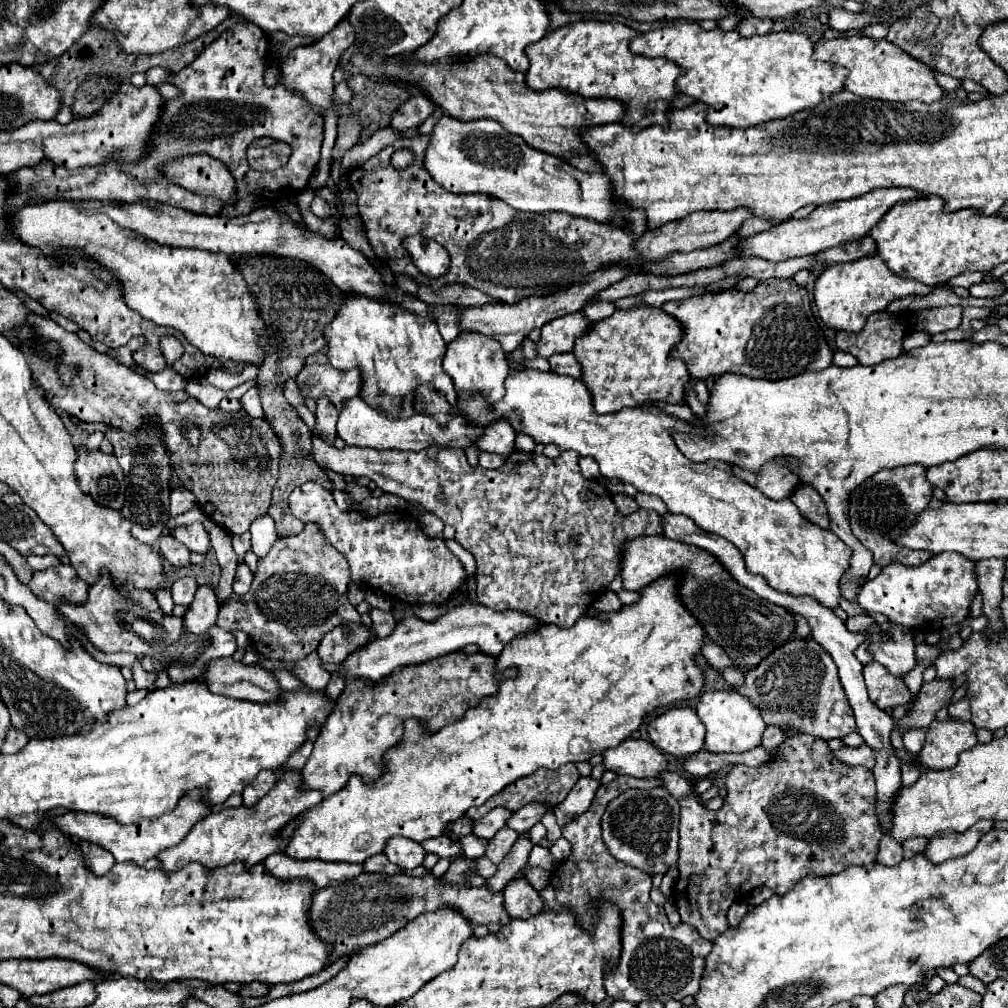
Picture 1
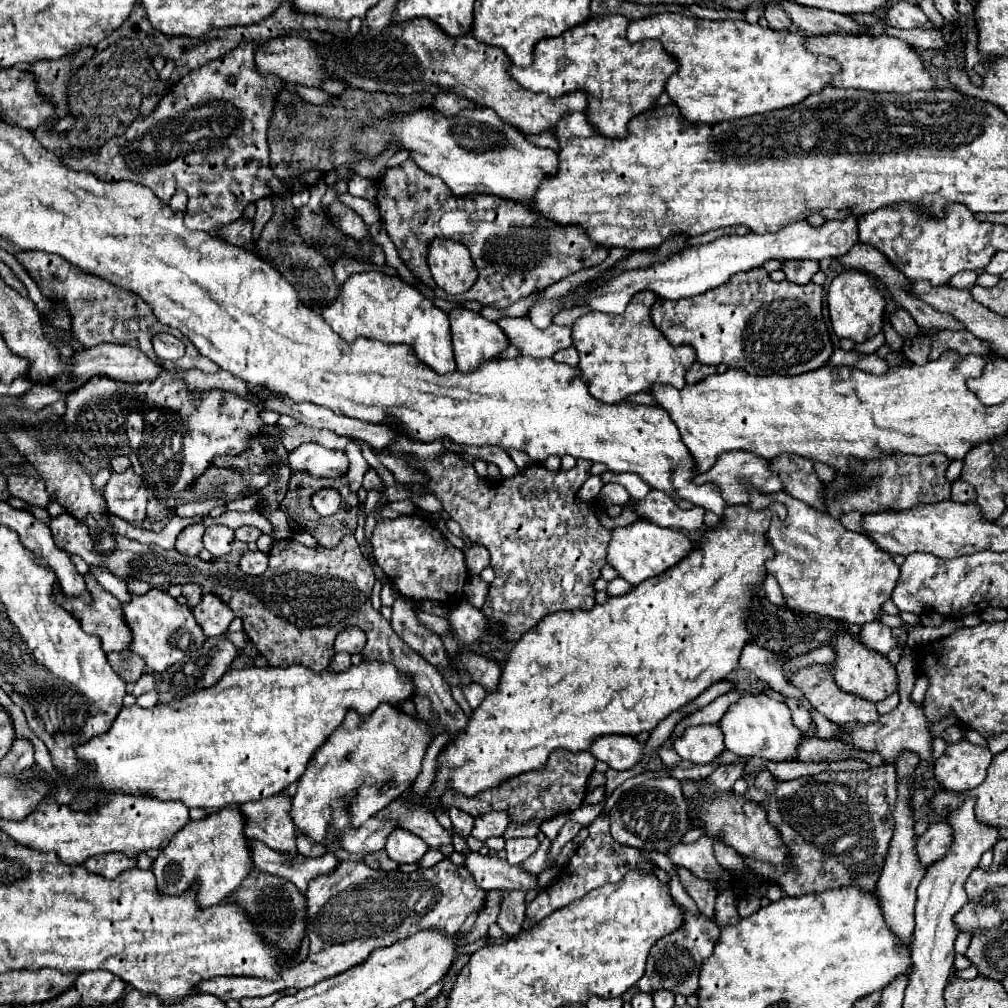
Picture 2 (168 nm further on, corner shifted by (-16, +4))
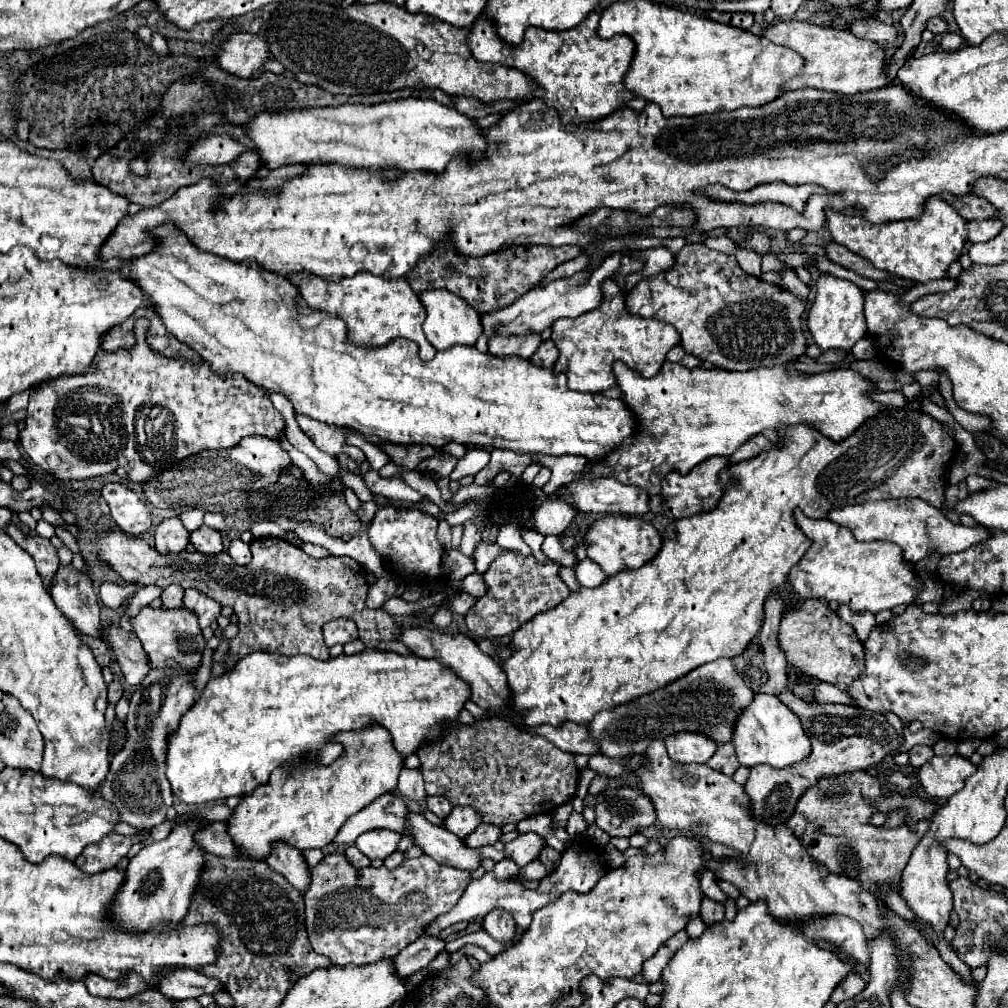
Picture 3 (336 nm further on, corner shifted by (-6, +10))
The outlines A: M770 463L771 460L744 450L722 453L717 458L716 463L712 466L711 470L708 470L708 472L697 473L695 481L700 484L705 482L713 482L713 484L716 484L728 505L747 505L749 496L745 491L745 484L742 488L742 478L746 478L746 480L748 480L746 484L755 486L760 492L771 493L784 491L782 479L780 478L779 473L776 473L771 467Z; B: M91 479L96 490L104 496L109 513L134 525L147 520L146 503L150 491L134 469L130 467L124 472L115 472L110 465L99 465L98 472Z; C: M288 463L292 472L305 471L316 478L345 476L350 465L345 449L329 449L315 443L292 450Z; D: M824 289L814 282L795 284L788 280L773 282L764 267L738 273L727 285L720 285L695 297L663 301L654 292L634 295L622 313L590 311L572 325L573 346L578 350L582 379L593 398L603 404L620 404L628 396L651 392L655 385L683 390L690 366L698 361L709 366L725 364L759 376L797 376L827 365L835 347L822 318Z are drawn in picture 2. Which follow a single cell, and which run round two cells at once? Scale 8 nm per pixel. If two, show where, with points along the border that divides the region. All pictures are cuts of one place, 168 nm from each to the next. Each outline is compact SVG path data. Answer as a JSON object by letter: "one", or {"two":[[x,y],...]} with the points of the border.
{"A":"one","B":{"two":[[111,470],[103,486],[103,494]]},"C":"one","D":{"two":[[659,299],[650,309],[652,322],[672,345],[689,345],[695,351],[696,360]]}}

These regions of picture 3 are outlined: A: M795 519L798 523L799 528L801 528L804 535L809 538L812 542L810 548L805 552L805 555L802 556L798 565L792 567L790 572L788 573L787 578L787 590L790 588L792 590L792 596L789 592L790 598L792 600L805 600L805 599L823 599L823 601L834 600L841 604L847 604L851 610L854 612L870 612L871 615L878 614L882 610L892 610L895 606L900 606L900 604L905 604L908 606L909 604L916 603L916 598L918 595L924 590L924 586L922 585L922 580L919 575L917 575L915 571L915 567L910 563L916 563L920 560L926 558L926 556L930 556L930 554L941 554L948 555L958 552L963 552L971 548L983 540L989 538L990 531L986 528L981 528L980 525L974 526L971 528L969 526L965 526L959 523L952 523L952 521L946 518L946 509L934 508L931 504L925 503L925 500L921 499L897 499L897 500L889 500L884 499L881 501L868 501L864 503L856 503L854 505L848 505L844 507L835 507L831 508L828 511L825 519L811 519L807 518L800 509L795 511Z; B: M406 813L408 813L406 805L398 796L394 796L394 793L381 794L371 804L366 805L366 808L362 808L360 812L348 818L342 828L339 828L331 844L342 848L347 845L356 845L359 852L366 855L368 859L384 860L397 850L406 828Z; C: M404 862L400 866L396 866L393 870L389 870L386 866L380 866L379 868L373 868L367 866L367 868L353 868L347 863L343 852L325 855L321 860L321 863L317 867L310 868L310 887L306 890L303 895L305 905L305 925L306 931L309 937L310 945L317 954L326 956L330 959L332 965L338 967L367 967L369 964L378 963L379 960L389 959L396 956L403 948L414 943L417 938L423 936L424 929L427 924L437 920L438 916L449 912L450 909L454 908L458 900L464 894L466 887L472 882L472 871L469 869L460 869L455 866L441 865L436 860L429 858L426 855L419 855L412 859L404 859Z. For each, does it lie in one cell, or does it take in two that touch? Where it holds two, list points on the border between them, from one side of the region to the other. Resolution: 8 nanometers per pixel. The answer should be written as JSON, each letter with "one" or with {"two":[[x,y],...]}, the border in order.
{"A":{"two":[[825,519],[847,527],[862,541],[892,541],[911,562]]},"B":{"two":[[401,835],[397,831],[385,828],[367,829],[353,842],[354,844]]},"C":"one"}

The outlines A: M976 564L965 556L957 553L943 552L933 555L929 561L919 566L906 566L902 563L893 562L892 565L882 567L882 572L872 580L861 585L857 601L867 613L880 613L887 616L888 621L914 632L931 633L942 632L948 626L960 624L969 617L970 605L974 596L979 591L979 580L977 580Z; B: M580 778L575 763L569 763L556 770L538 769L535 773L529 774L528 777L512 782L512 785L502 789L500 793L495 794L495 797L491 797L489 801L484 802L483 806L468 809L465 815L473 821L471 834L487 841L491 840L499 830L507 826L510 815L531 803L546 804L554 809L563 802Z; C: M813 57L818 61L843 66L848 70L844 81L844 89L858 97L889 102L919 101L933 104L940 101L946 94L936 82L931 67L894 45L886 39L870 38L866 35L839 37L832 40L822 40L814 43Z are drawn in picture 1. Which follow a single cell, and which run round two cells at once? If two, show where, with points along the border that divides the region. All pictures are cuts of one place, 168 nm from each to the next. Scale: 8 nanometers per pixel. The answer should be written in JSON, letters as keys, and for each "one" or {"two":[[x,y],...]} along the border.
{"A":"one","B":{"two":[[512,813],[506,808],[496,806],[473,821]]},"C":"one"}

